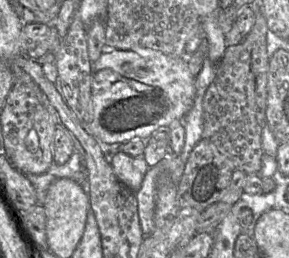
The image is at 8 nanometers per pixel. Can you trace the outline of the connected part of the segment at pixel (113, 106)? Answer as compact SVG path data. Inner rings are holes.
M115 49L102 53L92 62L91 72L90 122L86 127L102 145L122 144L132 139L147 140L159 128L169 127L174 120L182 120L194 102L196 76L190 72L186 57L173 57L154 50Z

